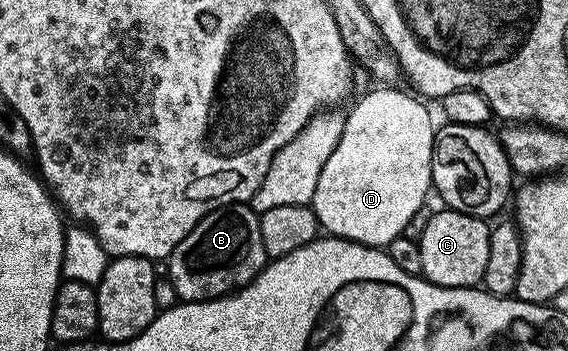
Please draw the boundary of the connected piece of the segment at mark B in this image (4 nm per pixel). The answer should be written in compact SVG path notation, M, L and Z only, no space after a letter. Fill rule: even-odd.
M249 204L222 205L210 210L170 252L168 278L183 302L211 301L228 297L250 285L268 263L264 239L260 239L260 216Z

